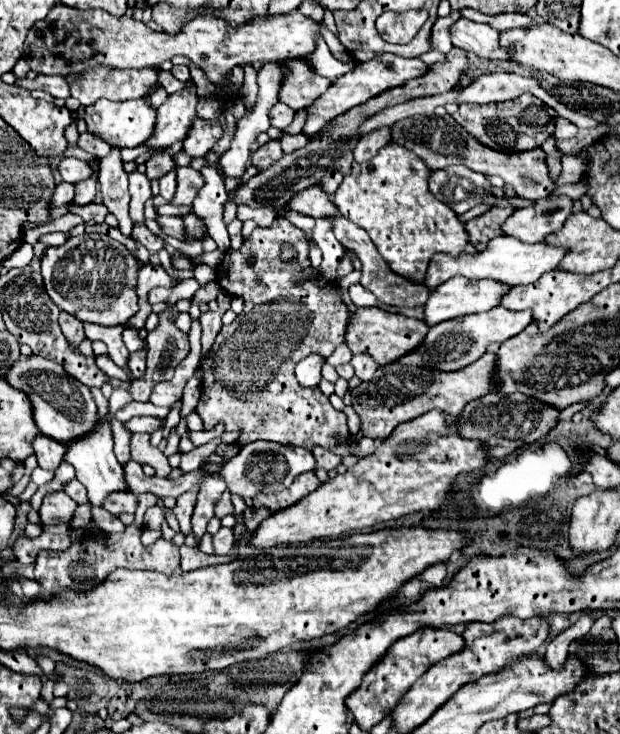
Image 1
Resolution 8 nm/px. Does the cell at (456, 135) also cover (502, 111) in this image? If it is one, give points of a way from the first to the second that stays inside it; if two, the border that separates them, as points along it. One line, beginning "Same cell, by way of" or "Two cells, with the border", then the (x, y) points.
Two cells, with the border (453, 116), (454, 120), (468, 134), (478, 139), (478, 142), (482, 142), (482, 144), (490, 146), (494, 150), (511, 152)

